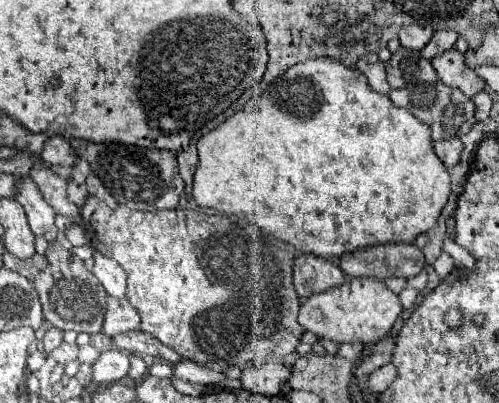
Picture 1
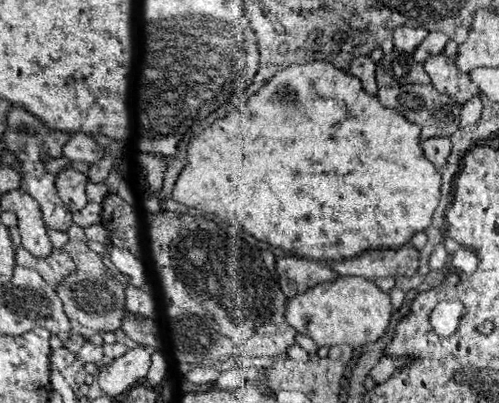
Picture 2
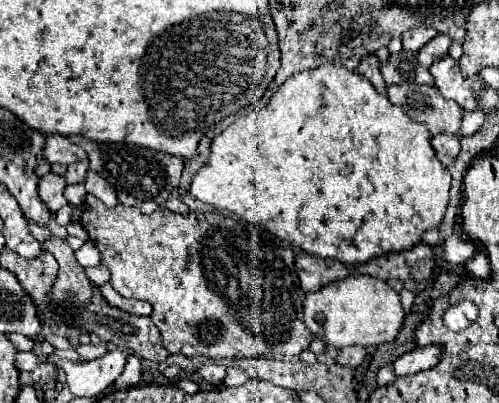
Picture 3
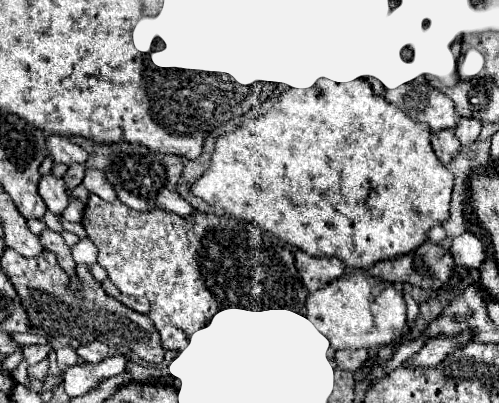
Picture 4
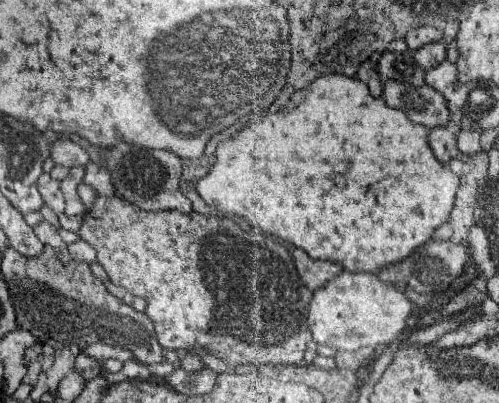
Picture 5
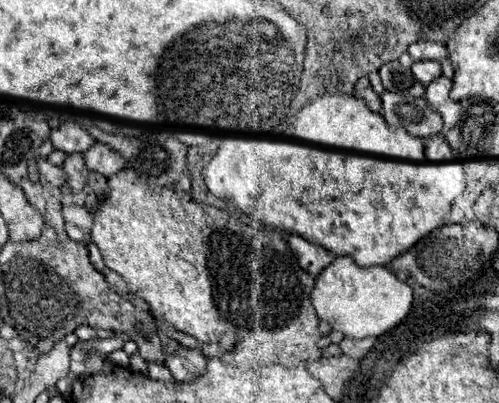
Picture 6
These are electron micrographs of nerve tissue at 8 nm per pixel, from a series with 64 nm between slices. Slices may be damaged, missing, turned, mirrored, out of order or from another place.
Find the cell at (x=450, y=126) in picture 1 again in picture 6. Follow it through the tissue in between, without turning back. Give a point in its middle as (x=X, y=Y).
(x=413, y=114)

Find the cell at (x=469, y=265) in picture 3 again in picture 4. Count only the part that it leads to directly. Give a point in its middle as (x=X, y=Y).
(x=492, y=280)

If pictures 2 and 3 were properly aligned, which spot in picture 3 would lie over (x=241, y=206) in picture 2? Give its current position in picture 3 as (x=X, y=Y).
(x=259, y=205)

